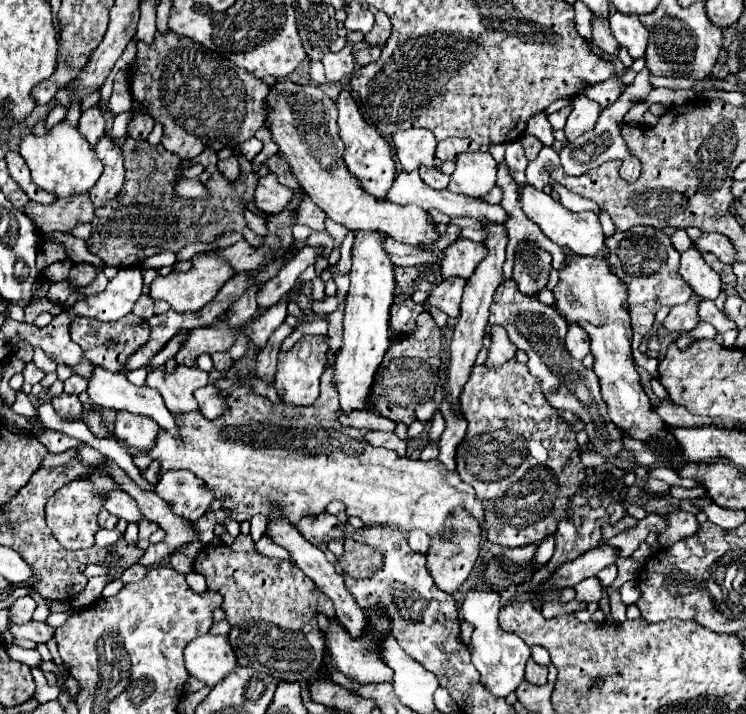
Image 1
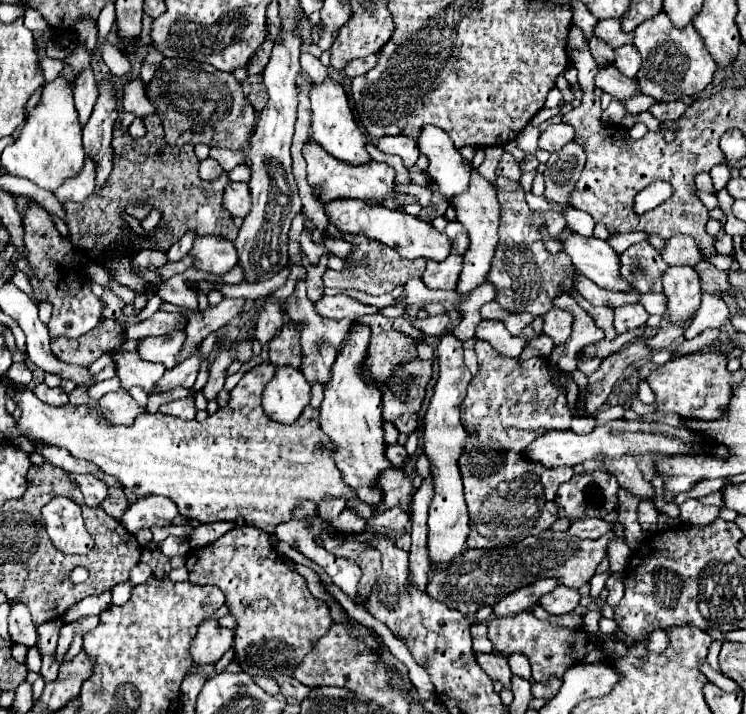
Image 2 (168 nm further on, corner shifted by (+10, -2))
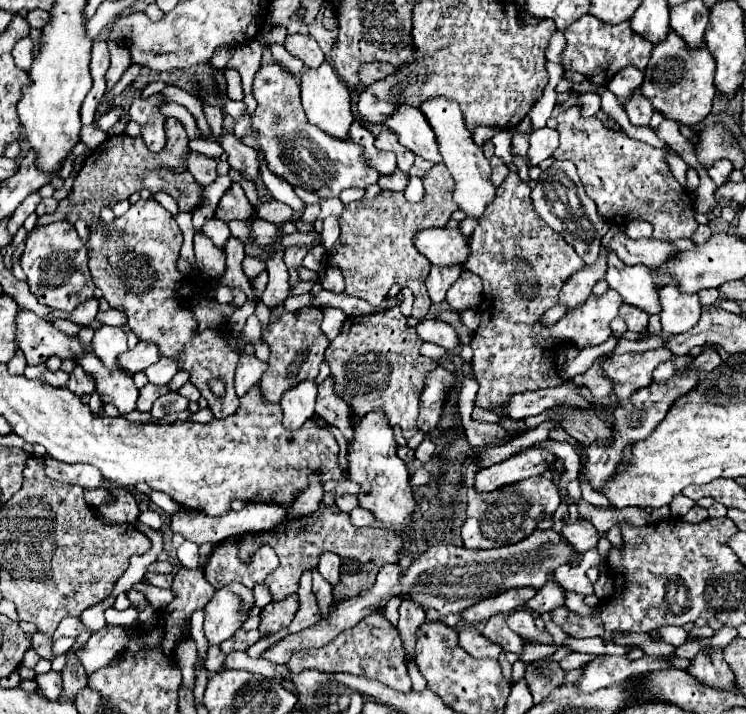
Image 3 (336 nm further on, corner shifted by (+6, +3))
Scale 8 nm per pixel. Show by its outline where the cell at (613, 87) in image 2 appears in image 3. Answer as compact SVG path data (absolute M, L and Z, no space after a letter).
M636 91L636 93L626 101L624 109L626 109L628 119L630 119L632 125L636 125L636 127L648 127L648 125L650 125L650 117L652 117L654 109L652 109L652 105L648 103L648 99L646 99L640 91Z

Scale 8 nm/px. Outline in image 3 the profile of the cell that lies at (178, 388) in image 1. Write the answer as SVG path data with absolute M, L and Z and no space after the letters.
M102 325L100 329L94 331L92 351L94 351L94 355L96 355L108 369L118 369L116 357L118 357L120 353L128 351L126 333L122 331L122 327Z

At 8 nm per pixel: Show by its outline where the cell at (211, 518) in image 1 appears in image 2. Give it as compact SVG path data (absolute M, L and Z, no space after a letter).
M115 488L108 489L108 498L106 498L106 502L102 504L102 508L104 508L112 518L120 521L120 518L122 518L128 506L128 498L123 490Z

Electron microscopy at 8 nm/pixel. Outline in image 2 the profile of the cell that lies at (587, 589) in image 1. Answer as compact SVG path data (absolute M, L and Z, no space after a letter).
M558 586L554 592L544 594L540 598L540 606L546 608L550 614L568 614L572 612L580 602L578 590L572 590L568 586Z

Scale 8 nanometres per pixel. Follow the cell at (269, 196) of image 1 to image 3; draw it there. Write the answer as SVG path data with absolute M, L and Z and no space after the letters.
M232 183L232 187L222 195L218 209L216 209L216 217L222 221L248 221L254 215L254 207L250 205L244 189L240 187L240 183Z

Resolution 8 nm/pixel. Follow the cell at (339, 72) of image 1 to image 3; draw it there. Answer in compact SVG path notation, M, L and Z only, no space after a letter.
M294 33L294 35L288 35L286 41L284 41L284 47L290 55L294 55L296 59L304 61L306 67L320 67L324 63L324 53L322 49L318 47L316 39L312 39L310 35L304 35L304 33Z

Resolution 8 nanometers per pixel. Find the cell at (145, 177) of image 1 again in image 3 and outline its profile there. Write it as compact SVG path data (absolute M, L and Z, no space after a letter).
M174 117L166 119L166 137L166 147L160 153L150 153L140 137L108 137L86 157L78 177L74 179L72 193L58 203L58 209L54 213L38 217L36 227L64 219L70 223L74 223L76 219L92 223L100 217L102 207L114 207L118 201L128 199L132 193L142 189L148 189L152 193L164 191L176 199L180 211L194 211L202 199L202 185L196 183L196 179L190 175L186 167L186 159L191 151L188 149L188 135L184 125Z

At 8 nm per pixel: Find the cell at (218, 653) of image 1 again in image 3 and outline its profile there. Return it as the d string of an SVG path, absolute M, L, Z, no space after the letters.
M232 583L218 589L204 607L204 633L210 645L220 645L230 639L238 629L242 629L248 613L254 605L252 589Z

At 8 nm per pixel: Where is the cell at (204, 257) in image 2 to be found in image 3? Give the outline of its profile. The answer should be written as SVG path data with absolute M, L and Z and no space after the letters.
M213 217L202 228L202 233L206 235L209 239L212 239L212 243L216 247L224 247L226 239L231 236L228 224L221 219Z

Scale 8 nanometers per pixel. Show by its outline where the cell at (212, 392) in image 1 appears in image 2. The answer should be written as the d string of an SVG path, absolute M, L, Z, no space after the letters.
M192 396L174 400L174 402L168 402L168 404L162 404L158 410L164 412L164 414L178 416L178 418L182 418L182 420L194 420L194 418L196 418L196 412L198 412Z

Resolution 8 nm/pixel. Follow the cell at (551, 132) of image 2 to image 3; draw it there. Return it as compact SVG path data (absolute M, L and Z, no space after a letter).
M544 127L536 129L530 135L530 149L528 149L528 163L530 165L540 165L544 159L552 157L554 149L558 145L558 131Z

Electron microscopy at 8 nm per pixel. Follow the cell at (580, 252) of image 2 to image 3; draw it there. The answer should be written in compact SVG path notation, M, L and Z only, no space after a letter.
M608 255L606 281L610 289L618 291L624 303L642 309L648 315L660 313L658 289L652 281L650 269L644 265L624 265L616 255Z

